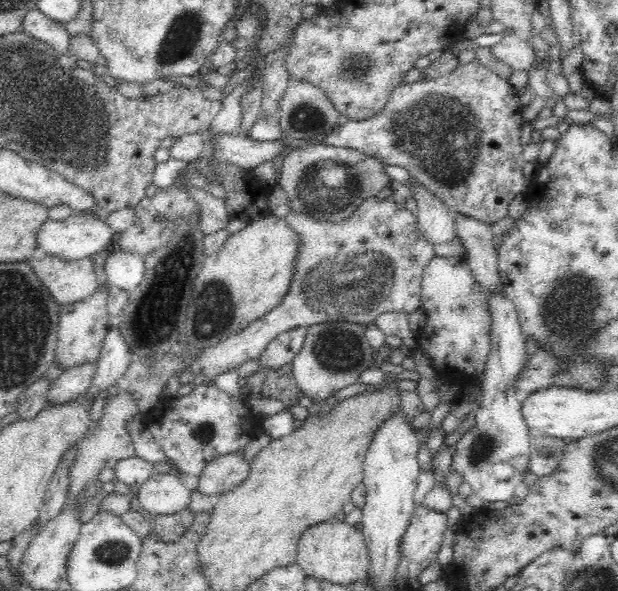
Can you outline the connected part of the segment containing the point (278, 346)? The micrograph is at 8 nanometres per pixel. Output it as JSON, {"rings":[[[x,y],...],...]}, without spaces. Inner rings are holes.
{"rings":[[[304,326],[279,334],[268,343],[268,346],[264,348],[264,352],[258,358],[246,360],[246,362],[238,366],[237,373],[239,378],[246,378],[263,366],[269,372],[270,369],[274,370],[292,362],[293,358],[300,352],[306,335],[307,329]]]}

